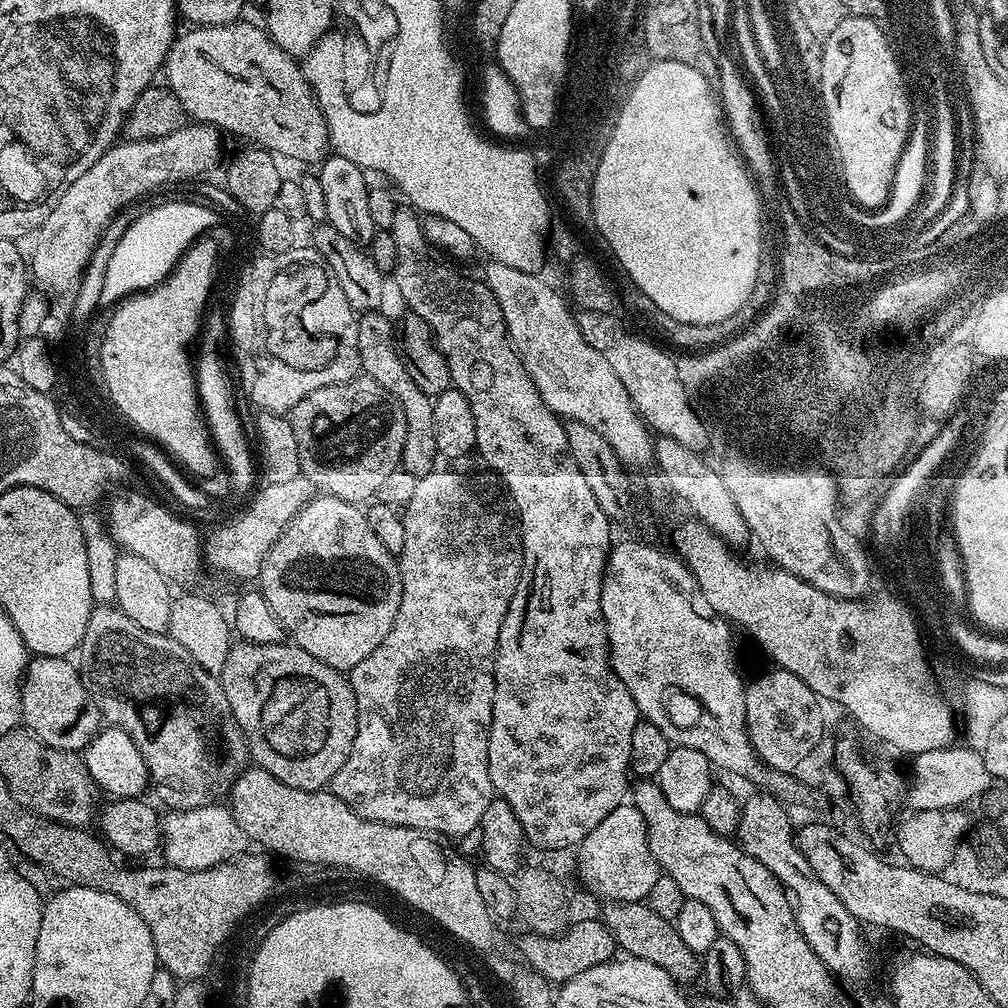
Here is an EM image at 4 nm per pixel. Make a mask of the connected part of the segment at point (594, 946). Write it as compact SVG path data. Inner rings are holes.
M603 919L580 920L569 923L559 934L543 936L531 931L518 951L523 963L533 972L543 976L549 982L563 982L576 976L577 972L593 968L599 964L607 964L617 955L618 945L615 938L608 932Z

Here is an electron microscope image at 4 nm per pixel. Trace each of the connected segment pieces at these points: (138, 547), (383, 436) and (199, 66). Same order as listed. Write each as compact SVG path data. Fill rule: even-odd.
M132 492L129 496L113 498L106 523L121 549L146 558L146 562L150 562L150 566L154 566L154 570L161 572L169 582L188 584L199 574L200 564L202 568L202 532L200 536L190 521L175 516L170 509Z
M360 374L354 380L322 386L322 390L306 394L306 398L302 398L302 402L298 402L298 406L287 413L287 418L294 430L294 438L298 441L300 471L321 493L327 494L332 489L332 450L342 450L342 470L356 470L356 486L364 486L365 502L376 496L376 491L391 478L395 468L401 467L402 446L406 442L406 418L399 404L369 376ZM332 390L344 390L354 400L348 406L348 416L340 418L340 422L338 416L332 416Z
M237 22L235 24L223 24L222 26L210 26L209 28L193 27L192 32L188 32L185 36L177 35L172 41L172 49L168 52L168 56L164 59L164 67L162 76L165 76L166 86L178 98L178 102L182 102L185 117L191 118L193 121L201 124L209 124L211 128L219 130L221 133L233 132L236 136L248 140L249 145L263 148L265 152L271 152L277 157L285 156L288 160L301 160L304 164L319 165L321 161L329 155L330 145L328 142L328 123L320 109L320 103L317 102L315 94L312 92L311 86L306 82L304 77L304 69L298 63L297 57L286 54L286 50L282 50L269 38L267 31L263 27L260 28L256 24L244 24L245 22Z

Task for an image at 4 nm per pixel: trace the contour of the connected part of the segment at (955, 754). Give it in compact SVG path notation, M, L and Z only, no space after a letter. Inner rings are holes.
M953 746L942 750L924 751L913 757L914 774L906 798L911 811L956 808L969 803L980 786L990 786L992 779L986 770L983 753Z

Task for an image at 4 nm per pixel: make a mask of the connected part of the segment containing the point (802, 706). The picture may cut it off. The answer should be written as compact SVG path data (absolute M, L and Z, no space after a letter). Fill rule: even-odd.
M785 668L771 671L762 673L753 684L749 683L745 687L746 726L750 734L750 742L762 763L770 765L779 772L795 773L796 767L819 746L820 739L824 736L824 716L820 713L822 701L810 690L810 686L806 686L806 682L802 682L802 678L790 674Z

